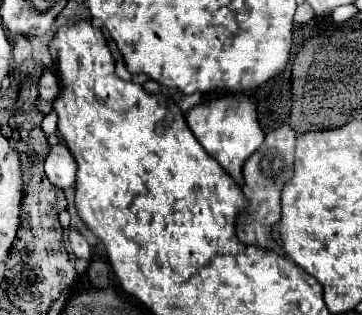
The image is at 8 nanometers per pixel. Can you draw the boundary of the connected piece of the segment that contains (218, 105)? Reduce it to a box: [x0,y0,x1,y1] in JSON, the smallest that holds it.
[186,92,264,186]

